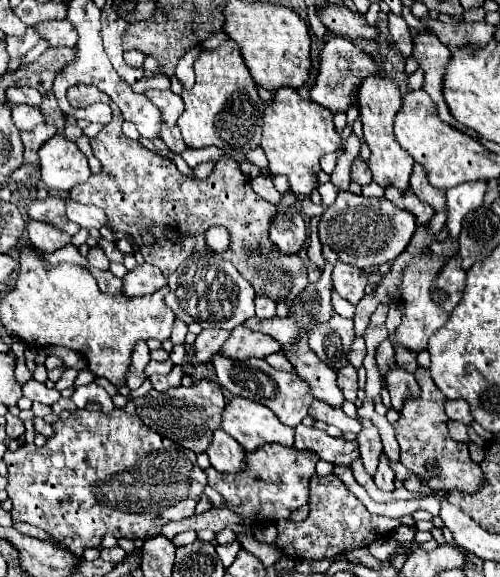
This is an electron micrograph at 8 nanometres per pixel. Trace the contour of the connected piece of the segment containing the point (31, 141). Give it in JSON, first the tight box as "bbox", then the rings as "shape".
{"bbox":[21,124,55,164],"shape":[[[41,124],[37,126],[35,130],[31,132],[21,132],[21,140],[25,144],[25,164],[37,164],[39,158],[37,158],[37,150],[41,148],[41,144],[45,140],[49,140],[53,134],[55,134],[55,126],[49,126],[49,124]]]}

